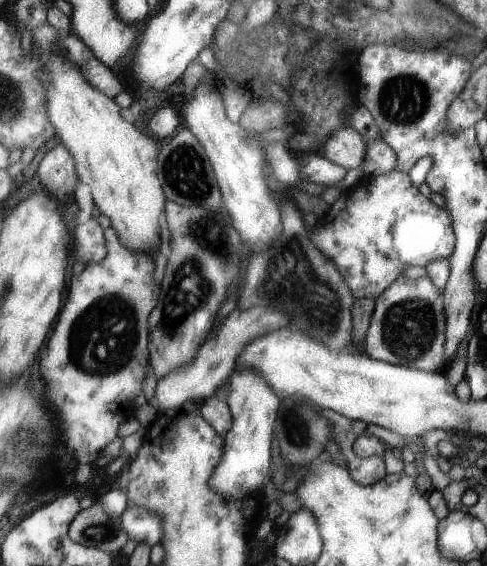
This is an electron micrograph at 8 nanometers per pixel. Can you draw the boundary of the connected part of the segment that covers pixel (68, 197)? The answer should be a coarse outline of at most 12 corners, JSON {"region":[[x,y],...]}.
{"region":[[60,144],[39,165],[45,187],[61,201],[75,201],[74,156]]}

